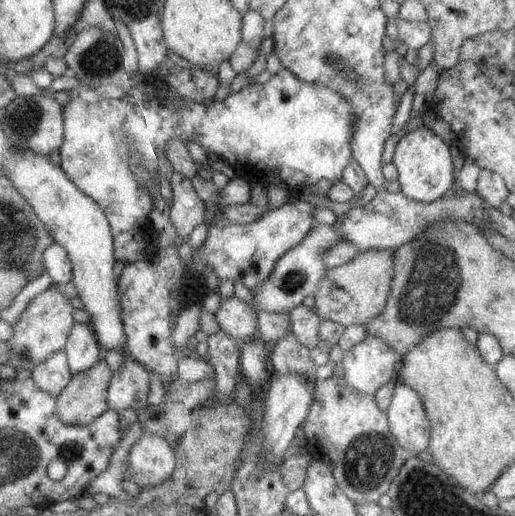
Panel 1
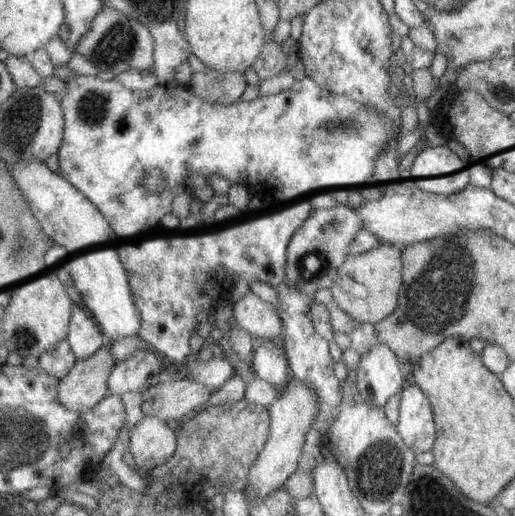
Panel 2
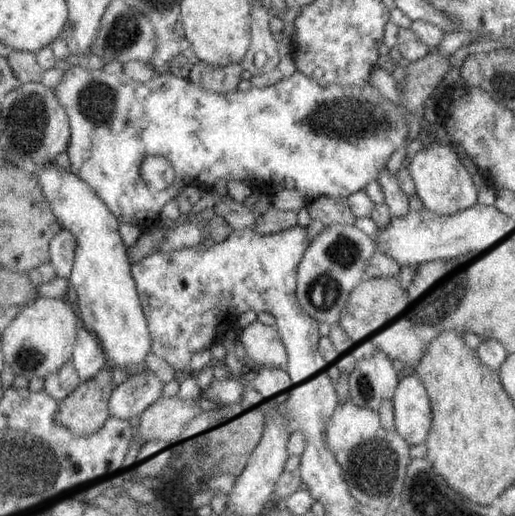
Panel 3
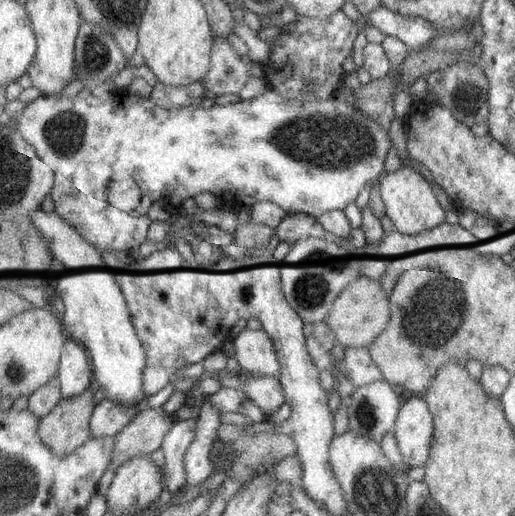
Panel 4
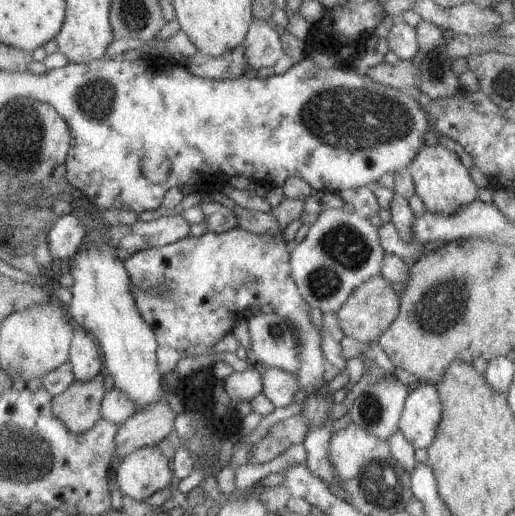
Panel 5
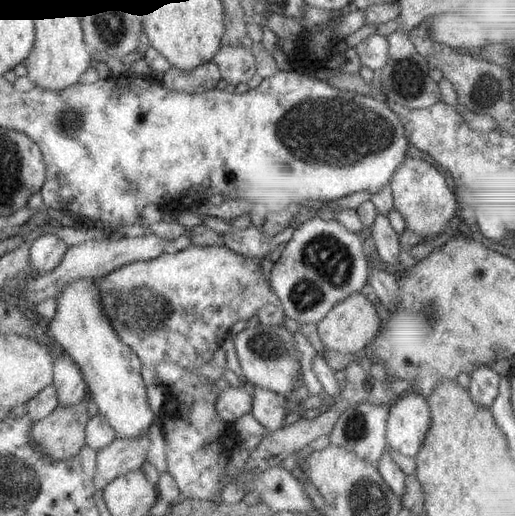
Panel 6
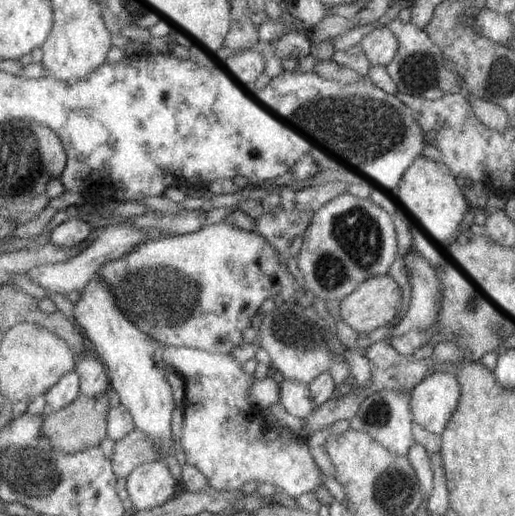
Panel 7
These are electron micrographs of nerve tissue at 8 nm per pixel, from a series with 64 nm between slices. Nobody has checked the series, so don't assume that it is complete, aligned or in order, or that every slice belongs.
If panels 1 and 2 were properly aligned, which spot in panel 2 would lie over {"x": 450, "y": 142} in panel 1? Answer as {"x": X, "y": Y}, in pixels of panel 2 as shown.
{"x": 466, "y": 157}

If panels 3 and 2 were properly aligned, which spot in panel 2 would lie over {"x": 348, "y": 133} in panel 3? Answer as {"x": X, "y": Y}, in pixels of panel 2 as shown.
{"x": 353, "y": 136}

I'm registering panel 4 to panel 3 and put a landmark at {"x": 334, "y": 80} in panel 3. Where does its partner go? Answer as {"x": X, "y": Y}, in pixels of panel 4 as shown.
{"x": 307, "y": 102}

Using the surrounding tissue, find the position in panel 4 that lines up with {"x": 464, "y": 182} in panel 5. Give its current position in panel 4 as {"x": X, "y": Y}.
{"x": 433, "y": 208}

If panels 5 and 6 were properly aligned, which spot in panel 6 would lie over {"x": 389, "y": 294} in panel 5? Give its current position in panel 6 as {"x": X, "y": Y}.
{"x": 370, "y": 306}

